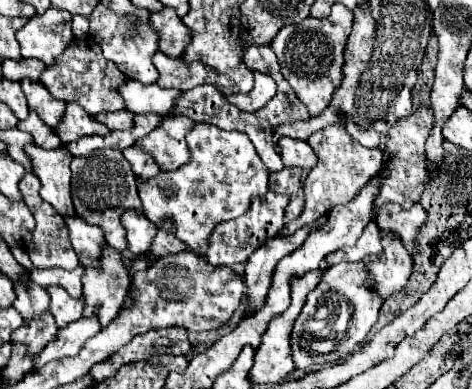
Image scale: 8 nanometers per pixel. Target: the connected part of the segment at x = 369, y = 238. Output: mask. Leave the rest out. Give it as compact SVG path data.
M370 221L364 229L364 233L360 235L358 243L354 247L346 247L336 251L334 255L326 255L326 261L332 263L340 263L340 261L362 261L368 255L378 255L382 253L382 237L380 237L380 229L374 221Z

